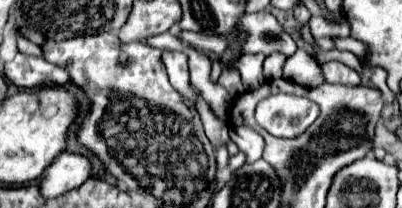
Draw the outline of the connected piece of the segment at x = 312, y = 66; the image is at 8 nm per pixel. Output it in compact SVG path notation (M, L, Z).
M296 50L290 58L286 58L282 76L286 80L292 80L302 86L310 86L310 88L320 86L324 82L318 62L314 60L312 54L308 54L304 50Z

